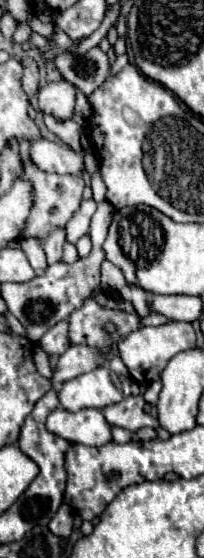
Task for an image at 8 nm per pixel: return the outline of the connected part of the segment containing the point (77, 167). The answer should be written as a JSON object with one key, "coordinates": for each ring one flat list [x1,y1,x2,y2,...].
{"coordinates":[[37,140,31,144,33,162,45,170,55,174,71,174,83,176,85,172,85,154,81,150,73,150,63,142,53,140]]}

